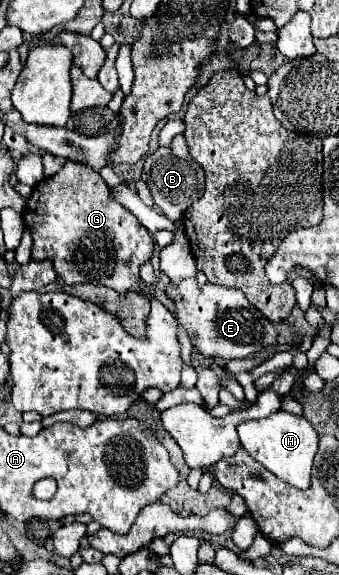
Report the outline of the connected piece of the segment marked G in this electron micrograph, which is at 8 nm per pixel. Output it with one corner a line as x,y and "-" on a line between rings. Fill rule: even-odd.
71,161
57,175
33,187
23,221
33,235
31,257
35,261
53,261
57,275
67,285
95,283
127,293
141,281
139,265
149,261
153,253
153,237
127,207
111,199
111,191
101,175
87,165

